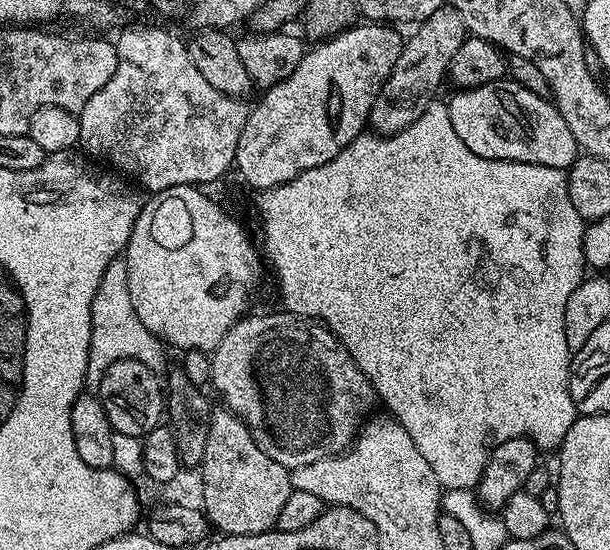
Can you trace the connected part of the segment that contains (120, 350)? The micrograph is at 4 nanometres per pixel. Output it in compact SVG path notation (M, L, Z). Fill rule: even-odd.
M126 258L113 260L105 269L105 277L101 277L97 293L93 297L89 364L97 365L99 362L102 364L103 351L115 351L113 353L115 359L136 359L150 371L163 373L168 370L167 355L163 350L164 344L152 331L145 329L141 317L137 317L137 309L133 309L133 301L129 297Z

